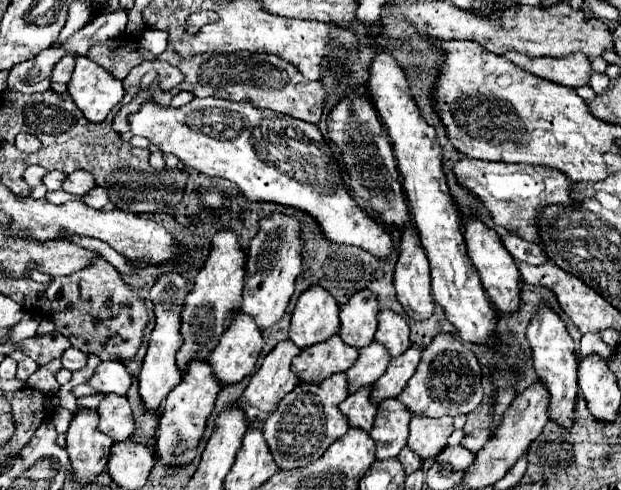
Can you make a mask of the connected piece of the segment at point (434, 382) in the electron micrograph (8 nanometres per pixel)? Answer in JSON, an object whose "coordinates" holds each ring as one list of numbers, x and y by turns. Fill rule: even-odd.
{"coordinates":[[449,332,437,334,431,344,423,350,423,358,415,370,415,374,409,378,403,392,397,396,415,416,457,416,457,414,469,414,477,408,477,404,483,398,481,388,481,368,471,350,465,350,465,346]]}

